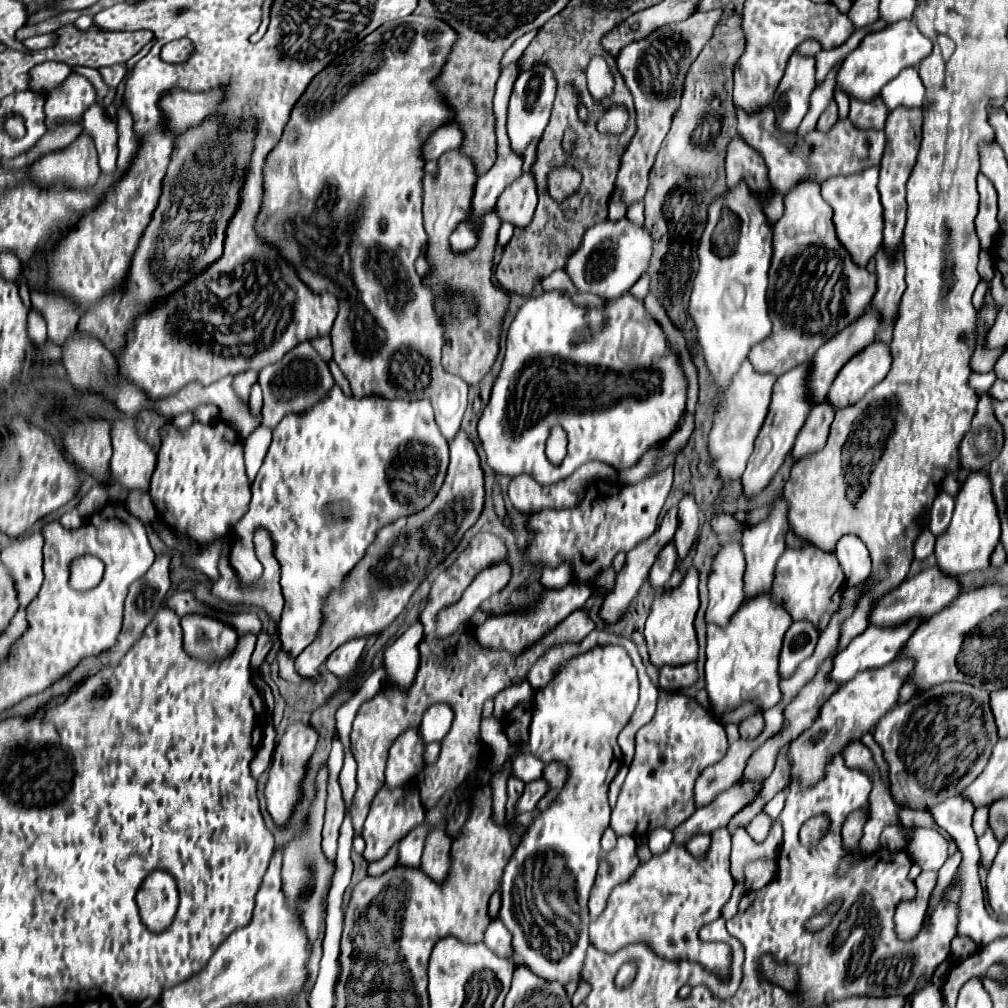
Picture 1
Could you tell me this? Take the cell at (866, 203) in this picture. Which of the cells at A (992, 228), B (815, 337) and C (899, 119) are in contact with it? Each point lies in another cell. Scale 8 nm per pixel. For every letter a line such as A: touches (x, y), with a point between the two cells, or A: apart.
A: apart
B: touches (835, 230)
C: touches (880, 203)

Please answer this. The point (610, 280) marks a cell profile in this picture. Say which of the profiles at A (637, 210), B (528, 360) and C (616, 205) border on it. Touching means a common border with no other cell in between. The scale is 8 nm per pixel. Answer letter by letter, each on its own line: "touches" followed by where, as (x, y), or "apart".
A: touches (632, 221)
B: touches (617, 296)
C: touches (616, 220)

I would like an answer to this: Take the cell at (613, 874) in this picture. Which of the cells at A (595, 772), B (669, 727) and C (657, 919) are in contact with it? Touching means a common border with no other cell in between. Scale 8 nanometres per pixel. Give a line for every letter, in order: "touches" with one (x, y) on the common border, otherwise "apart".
A: touches (591, 888)
B: touches (626, 834)
C: touches (612, 889)

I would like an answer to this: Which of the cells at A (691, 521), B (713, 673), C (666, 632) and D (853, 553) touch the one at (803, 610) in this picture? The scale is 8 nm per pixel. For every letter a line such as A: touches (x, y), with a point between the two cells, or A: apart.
A: apart
B: touches (782, 604)
C: apart
D: touches (841, 567)

